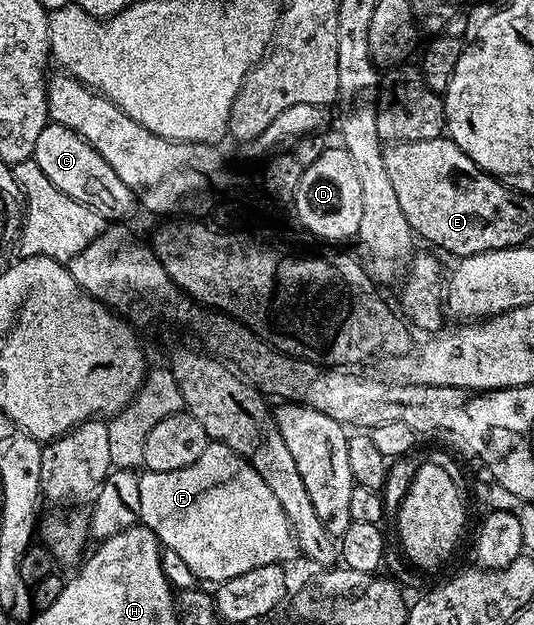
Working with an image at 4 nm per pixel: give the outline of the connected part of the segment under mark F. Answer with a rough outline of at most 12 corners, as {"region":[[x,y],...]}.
{"region":[[211,442],[143,471],[139,521],[217,586],[299,555],[276,494]]}

